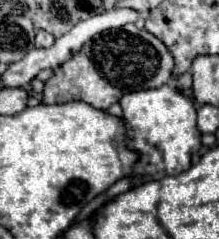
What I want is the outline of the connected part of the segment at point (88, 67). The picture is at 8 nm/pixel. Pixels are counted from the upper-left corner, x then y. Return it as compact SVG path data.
M128 23L120 29L112 29L102 35L96 35L94 39L90 39L90 43L86 43L78 51L78 55L74 55L70 61L66 61L58 69L54 69L54 75L44 83L44 99L42 101L48 105L60 105L60 103L68 103L68 101L84 101L84 103L92 105L94 109L106 111L112 103L118 103L120 97L126 93L142 91L142 89L156 89L156 87L170 83L172 67L174 67L174 59L172 59L170 51L166 49L166 45L160 39L156 39L152 33L148 33L146 29L138 29L136 25Z

